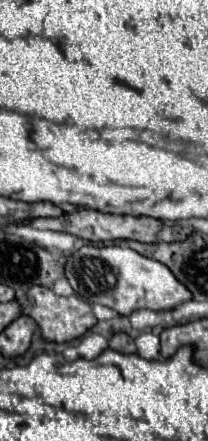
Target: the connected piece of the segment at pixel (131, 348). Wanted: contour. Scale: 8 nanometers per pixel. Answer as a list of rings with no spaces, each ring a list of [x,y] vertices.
[[[118,332],[110,338],[110,348],[116,350],[116,352],[126,352],[126,354],[134,354],[136,352],[136,346],[134,346],[134,340],[124,334],[124,332]]]

